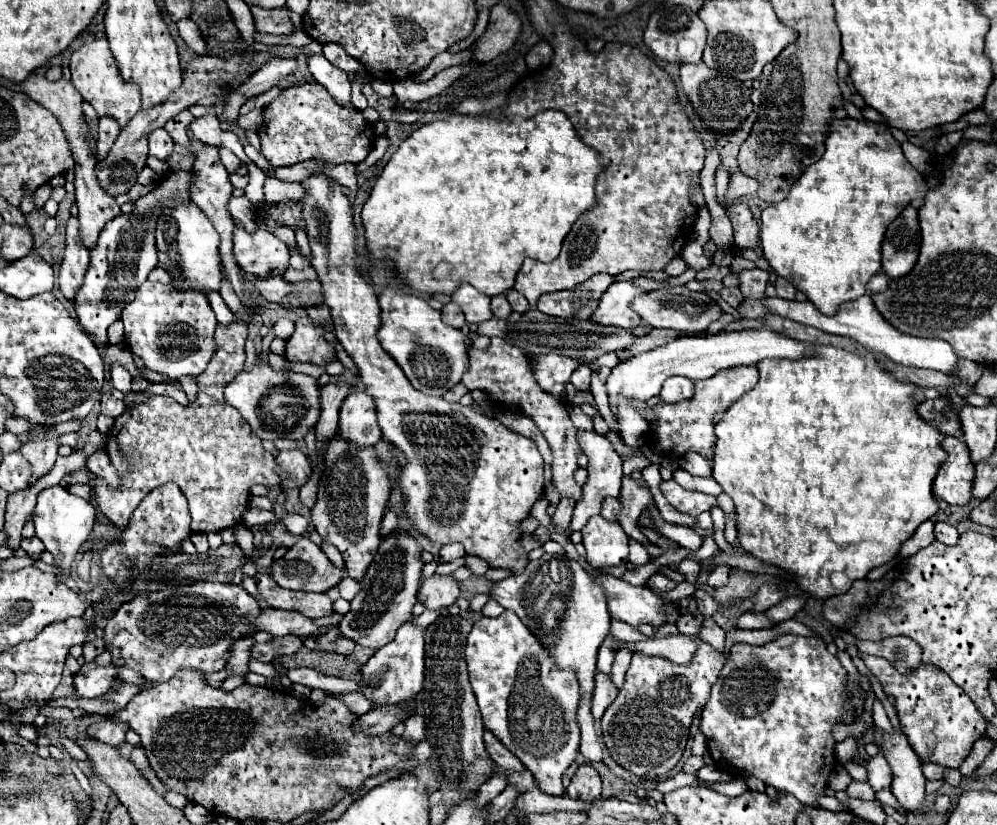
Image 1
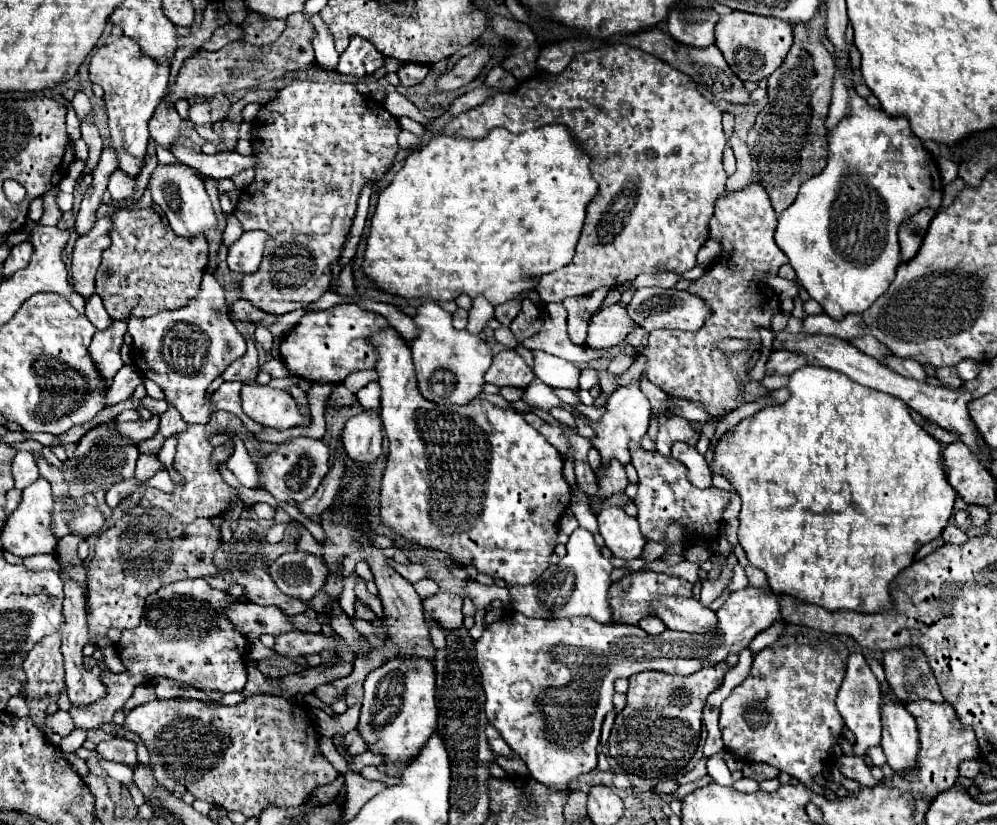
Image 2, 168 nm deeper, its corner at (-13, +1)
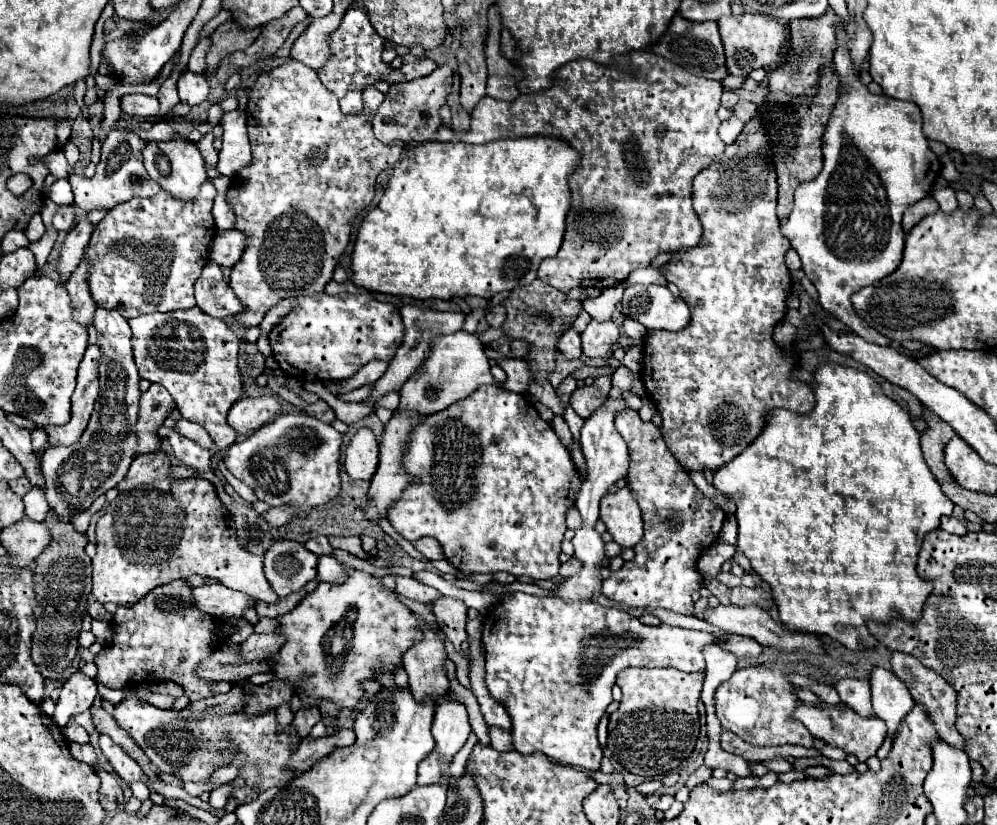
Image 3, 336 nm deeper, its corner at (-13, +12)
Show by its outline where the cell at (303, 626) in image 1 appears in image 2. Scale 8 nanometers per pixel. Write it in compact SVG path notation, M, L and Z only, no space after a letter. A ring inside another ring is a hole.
M232 602L226 608L228 620L236 624L238 632L244 632L248 640L256 640L262 634L280 636L292 630L288 616L276 606L258 606L252 602Z

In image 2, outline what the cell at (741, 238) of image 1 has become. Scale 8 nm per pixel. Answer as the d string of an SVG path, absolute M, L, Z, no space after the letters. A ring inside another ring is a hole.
M752 182L746 188L740 190L724 190L720 198L714 204L714 216L708 222L708 236L716 242L720 242L722 252L714 258L714 262L708 266L708 270L694 280L688 290L694 296L700 296L704 304L712 310L712 316L704 320L704 326L698 332L684 332L680 330L660 329L648 336L648 344L644 346L646 356L646 368L644 376L656 384L660 390L664 390L668 396L684 398L690 402L698 402L706 408L710 418L720 418L732 410L736 410L742 404L754 402L758 398L768 396L770 392L760 384L760 380L750 380L750 352L742 352L740 356L724 356L724 352L716 352L716 344L726 338L742 338L742 340L756 340L760 344L760 328L770 328L770 322L776 314L782 312L778 294L764 284L766 274L778 274L778 268L788 262L786 254L776 246L774 242L774 230L778 226L778 216L770 204L768 192L762 188L762 184Z

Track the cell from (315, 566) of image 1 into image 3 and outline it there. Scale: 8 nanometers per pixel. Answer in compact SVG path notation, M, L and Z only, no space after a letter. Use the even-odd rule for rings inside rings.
M290 539L274 541L264 555L264 573L280 597L300 591L316 577L316 567L318 555Z

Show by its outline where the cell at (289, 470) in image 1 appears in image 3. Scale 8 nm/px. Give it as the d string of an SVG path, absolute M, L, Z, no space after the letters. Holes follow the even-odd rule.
M288 413L280 415L274 423L260 427L244 441L234 443L224 457L224 465L236 479L250 485L260 501L266 501L272 507L284 503L298 505L302 513L292 519L292 523L300 523L312 507L328 503L330 497L338 495L340 443L342 435L332 425L316 417Z

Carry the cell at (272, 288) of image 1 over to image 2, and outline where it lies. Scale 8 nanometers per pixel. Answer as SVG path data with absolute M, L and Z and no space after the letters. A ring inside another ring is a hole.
M294 80L286 88L278 90L276 96L258 110L256 118L252 120L252 138L250 138L252 148L254 148L254 156L256 156L256 168L254 168L256 170L256 178L254 178L254 184L248 184L244 190L240 190L234 216L240 220L244 232L246 230L264 230L266 234L270 234L274 238L276 246L272 246L272 240L270 240L270 244L268 244L270 248L264 248L264 260L260 262L260 268L254 274L246 274L242 278L240 292L242 292L242 298L244 300L252 302L256 308L260 308L266 314L280 316L280 314L288 314L288 312L292 312L296 308L302 308L302 306L294 306L294 304L310 304L310 302L318 300L324 292L330 290L332 266L338 262L340 252L342 252L342 246L344 246L346 236L350 232L352 220L356 216L356 206L358 206L360 192L362 192L362 188L368 182L380 180L394 166L394 158L396 158L396 154L400 150L398 148L398 142L396 142L398 134L400 134L398 120L380 102L376 102L372 96L360 94L354 84L318 84L318 82Z

